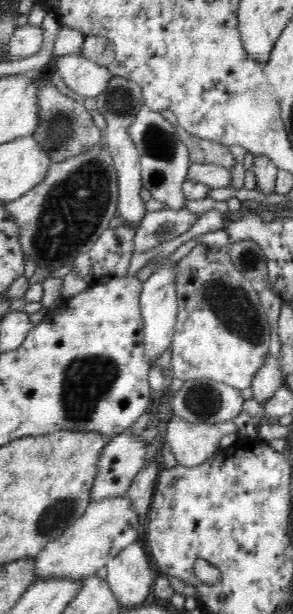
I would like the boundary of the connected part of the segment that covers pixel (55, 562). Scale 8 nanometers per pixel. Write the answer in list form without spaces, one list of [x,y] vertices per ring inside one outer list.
[[[112,495],[100,497],[87,505],[85,512],[59,538],[44,545],[38,552],[37,575],[34,580],[39,581],[47,576],[85,577],[93,575],[99,568],[106,566],[108,560],[117,556],[131,543],[139,542],[139,519],[133,501],[128,495]]]

